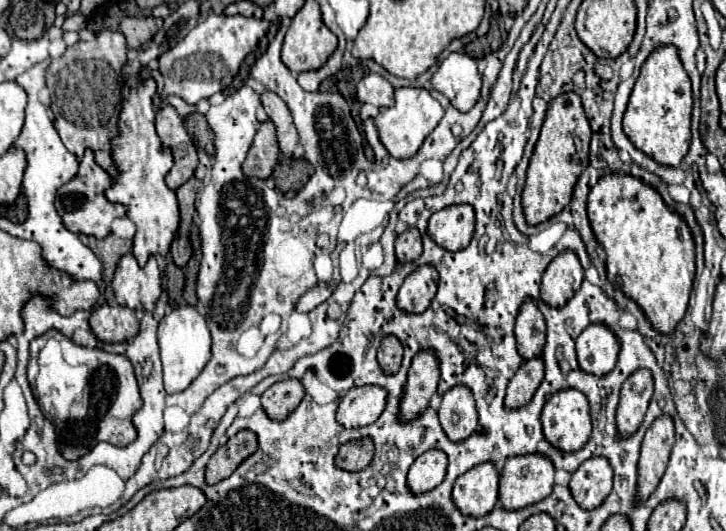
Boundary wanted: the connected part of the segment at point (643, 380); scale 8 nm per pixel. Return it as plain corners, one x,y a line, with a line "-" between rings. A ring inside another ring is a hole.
645,368
637,370
625,380
615,416
619,438
629,438
641,426
651,394
653,394
653,378
649,370

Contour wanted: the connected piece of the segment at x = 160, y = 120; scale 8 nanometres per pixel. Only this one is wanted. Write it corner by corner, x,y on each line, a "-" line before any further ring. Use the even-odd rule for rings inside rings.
165,106
157,112
155,126
157,126
157,134
163,146
167,146
175,158
175,166
167,174
165,182
171,190
177,190
179,186
183,186
183,182
187,182
193,176
199,164
197,148
183,126
183,118
175,112
173,106

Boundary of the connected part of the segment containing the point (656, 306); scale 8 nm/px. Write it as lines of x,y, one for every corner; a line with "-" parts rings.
609,174
601,178
589,192
587,212
595,240
607,254
607,280
615,288
623,290
627,298
635,298
635,302
639,302
639,308
643,310
643,314
647,314
647,320
651,322
651,326
655,326
655,330
659,330
659,334
673,334
677,324
685,316
695,276
695,244
689,226
679,214
671,212
665,206
665,202
653,188
627,174

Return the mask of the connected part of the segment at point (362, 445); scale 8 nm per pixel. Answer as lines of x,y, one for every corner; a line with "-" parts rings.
369,438
349,442
349,444
343,444
339,448
339,454
335,458
335,466
341,468
341,470
359,472
359,470
363,470
371,464
373,454
375,454
375,446

